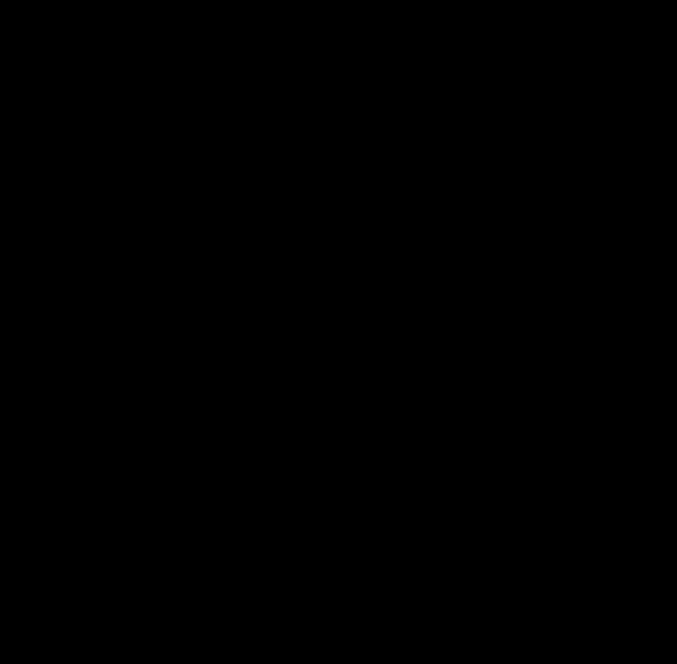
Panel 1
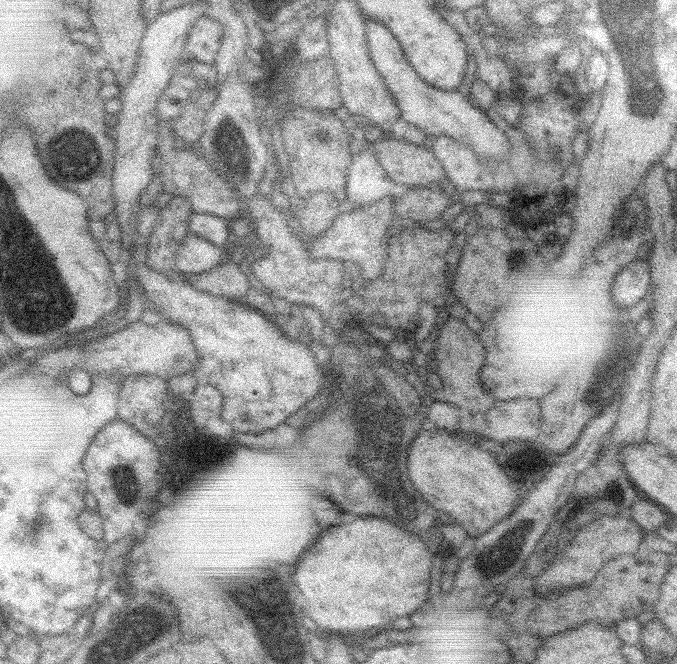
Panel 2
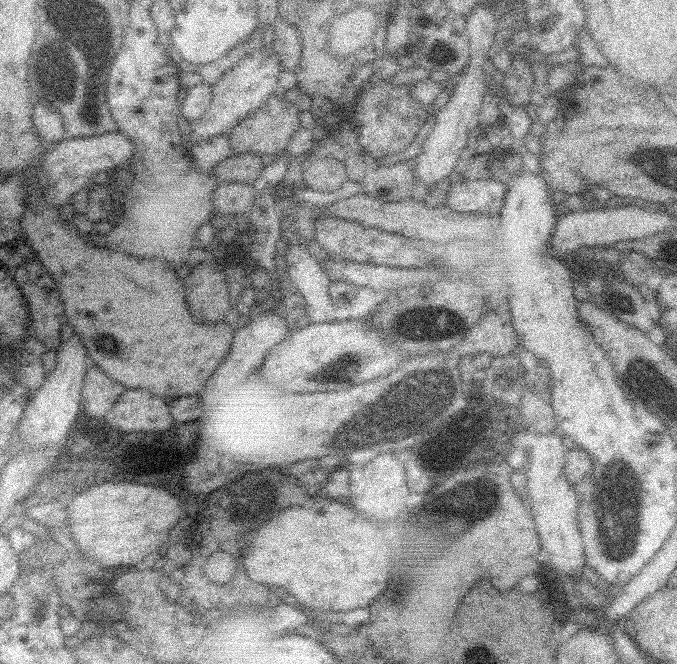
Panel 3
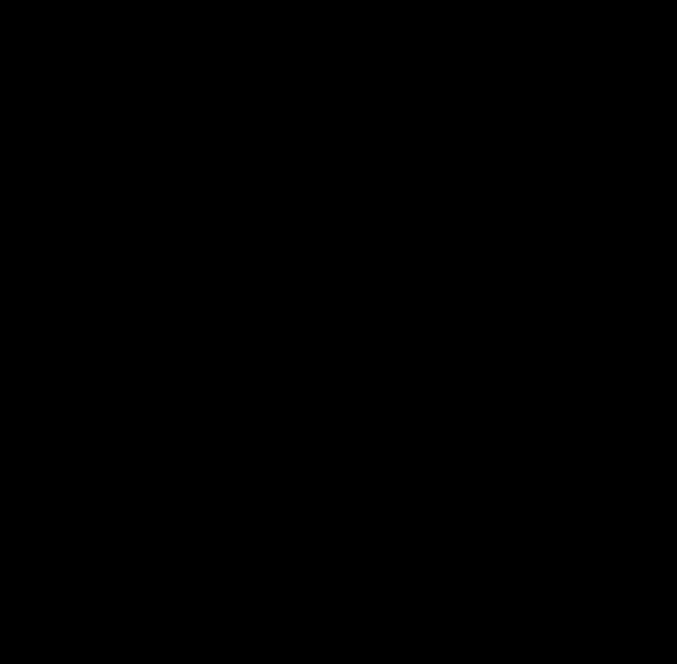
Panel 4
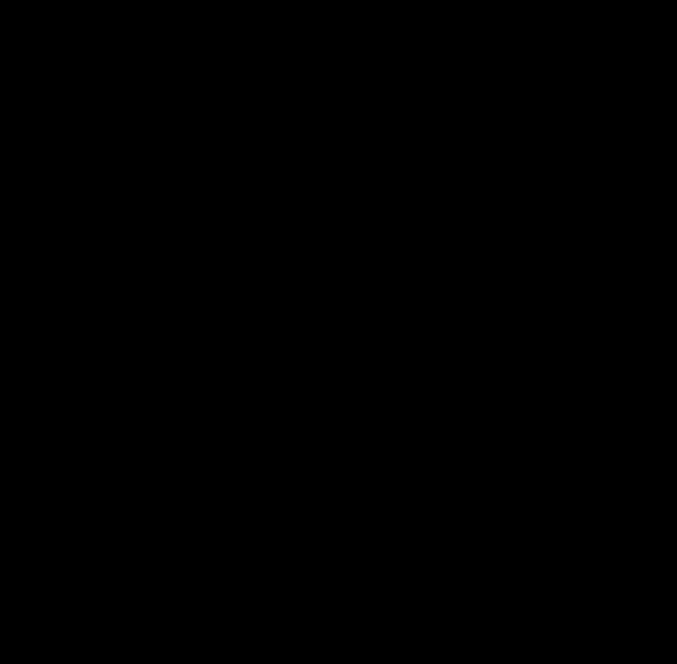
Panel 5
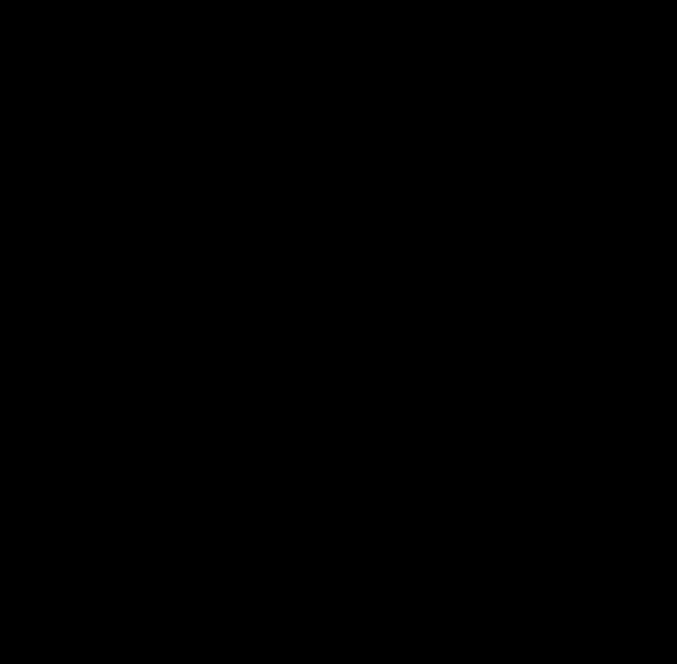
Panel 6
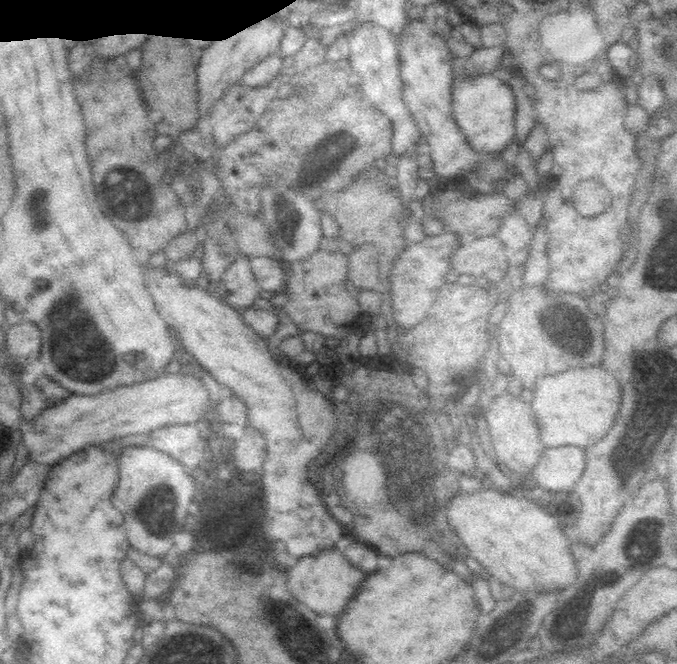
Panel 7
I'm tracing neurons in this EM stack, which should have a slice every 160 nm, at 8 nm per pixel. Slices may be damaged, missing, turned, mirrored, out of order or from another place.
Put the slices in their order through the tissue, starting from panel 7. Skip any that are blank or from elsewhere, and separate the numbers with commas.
7, 2, 3

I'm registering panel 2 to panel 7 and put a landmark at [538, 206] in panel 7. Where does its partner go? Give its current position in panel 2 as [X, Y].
[496, 161]

